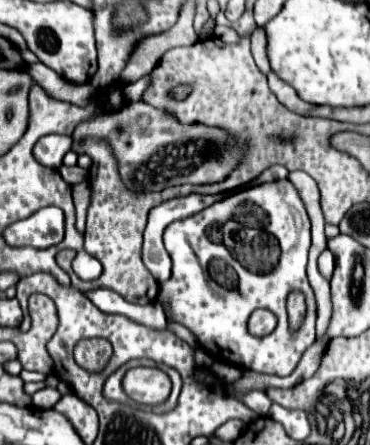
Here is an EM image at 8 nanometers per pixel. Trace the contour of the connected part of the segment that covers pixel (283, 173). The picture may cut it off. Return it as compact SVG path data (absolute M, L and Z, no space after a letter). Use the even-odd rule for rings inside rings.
M275 165L265 170L262 174L260 174L250 183L246 184L244 187L254 187L254 185L260 185L264 182L287 178L287 176L288 170L284 166Z

